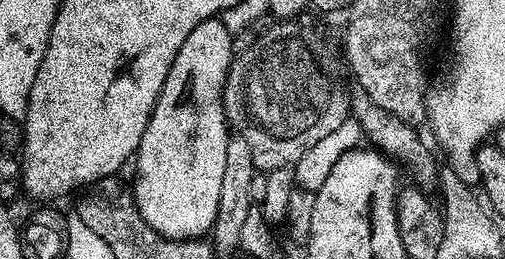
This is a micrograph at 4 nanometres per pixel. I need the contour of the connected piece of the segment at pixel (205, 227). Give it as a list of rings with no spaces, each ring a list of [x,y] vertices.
[[[218,17],[205,19],[200,22],[199,25],[196,25],[196,27],[192,29],[192,32],[188,33],[187,40],[185,40],[180,47],[179,53],[176,53],[176,58],[168,71],[168,77],[165,78],[160,97],[157,98],[157,103],[154,106],[149,123],[145,127],[144,135],[141,138],[141,144],[135,154],[134,166],[136,165],[136,181],[132,183],[132,190],[138,212],[140,212],[145,221],[148,222],[148,225],[156,229],[156,231],[166,239],[203,238],[208,232],[213,230],[216,213],[219,211],[221,178],[224,177],[225,168],[225,150],[227,149],[227,141],[230,138],[230,127],[226,122],[226,114],[223,113],[222,105],[223,86],[226,83],[227,73],[230,71],[230,63],[234,56],[234,48],[232,49],[234,37],[232,39],[230,34],[232,34],[231,28]]]

